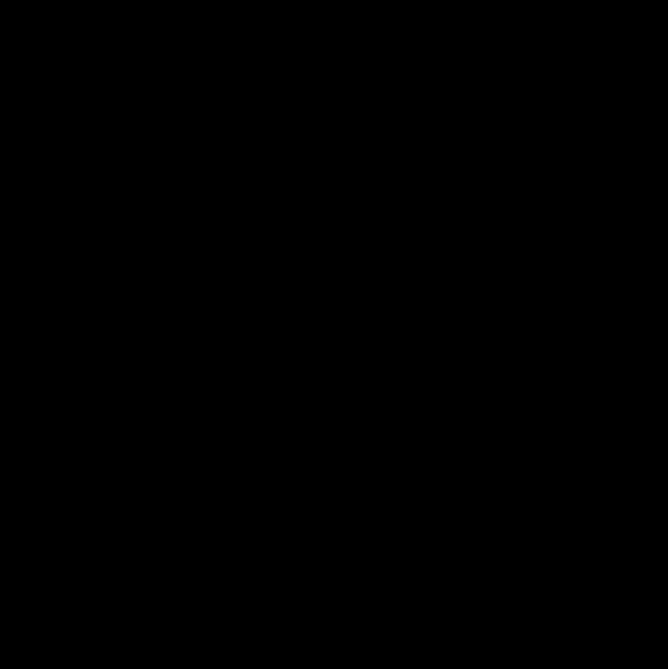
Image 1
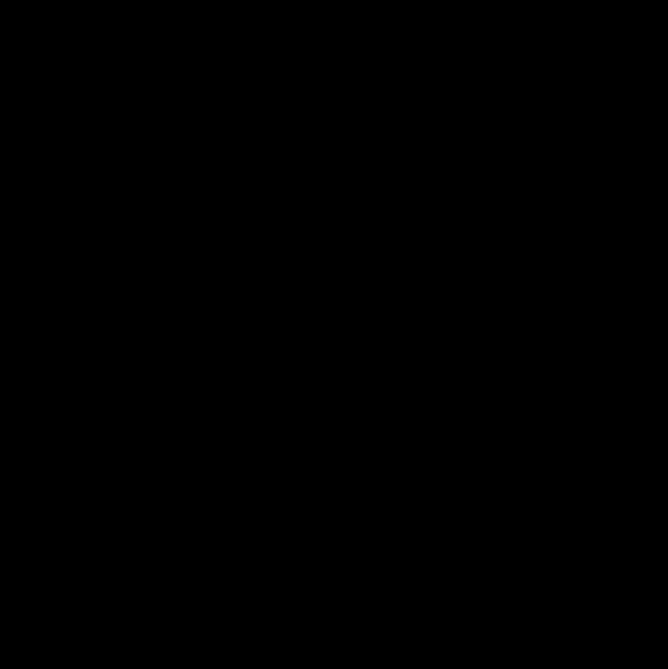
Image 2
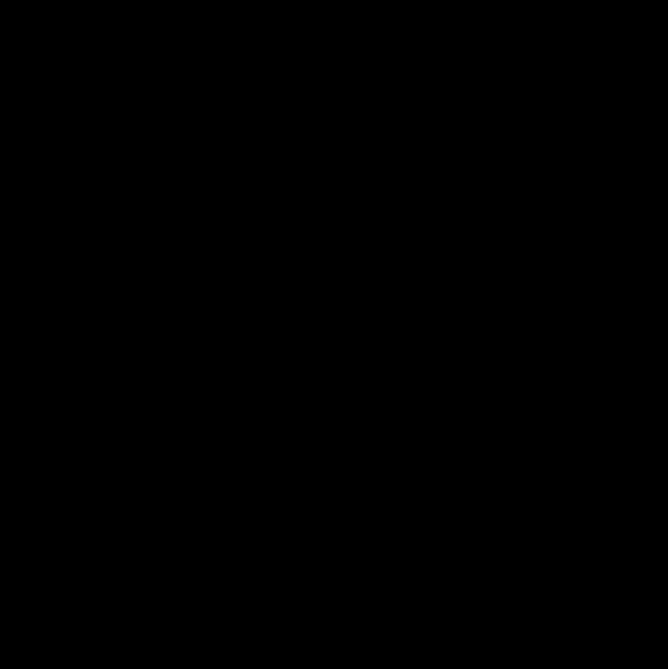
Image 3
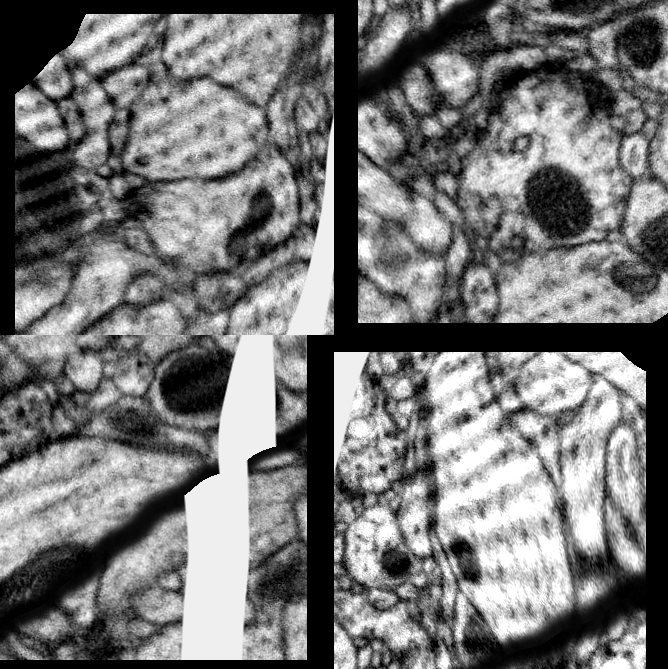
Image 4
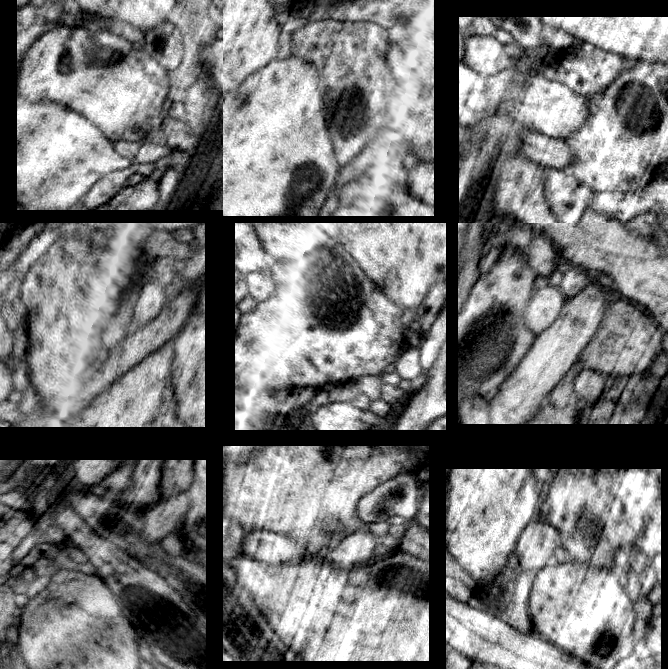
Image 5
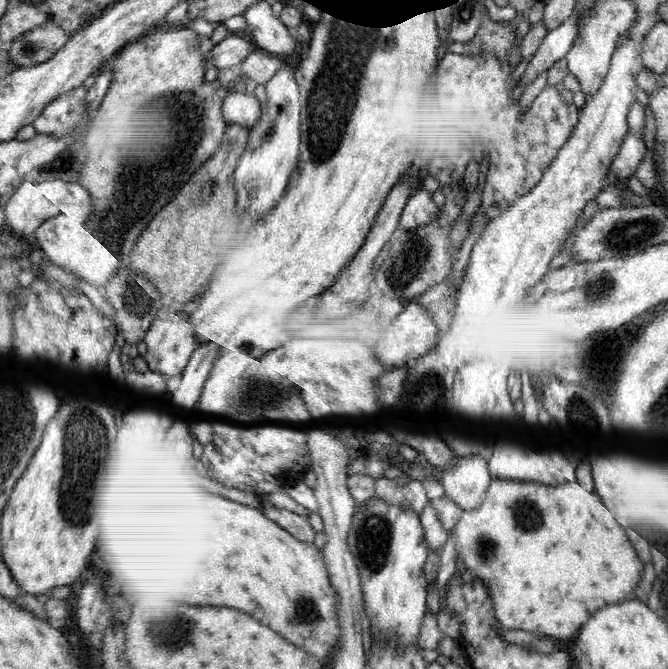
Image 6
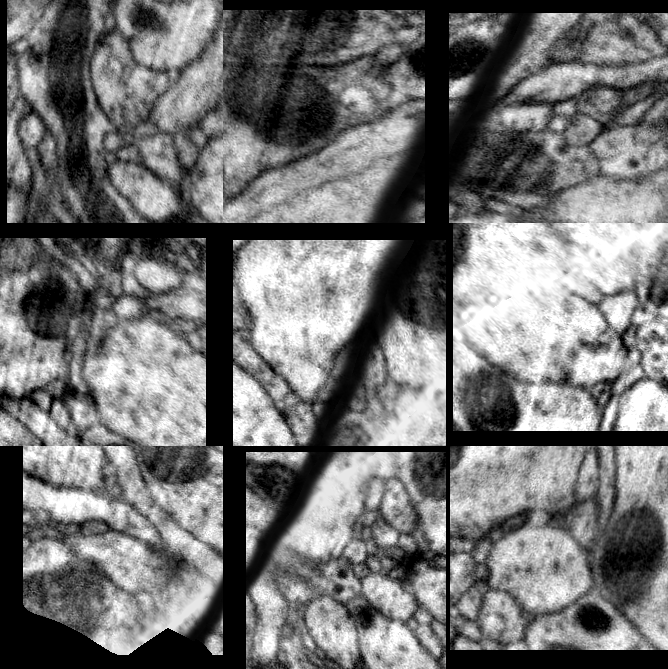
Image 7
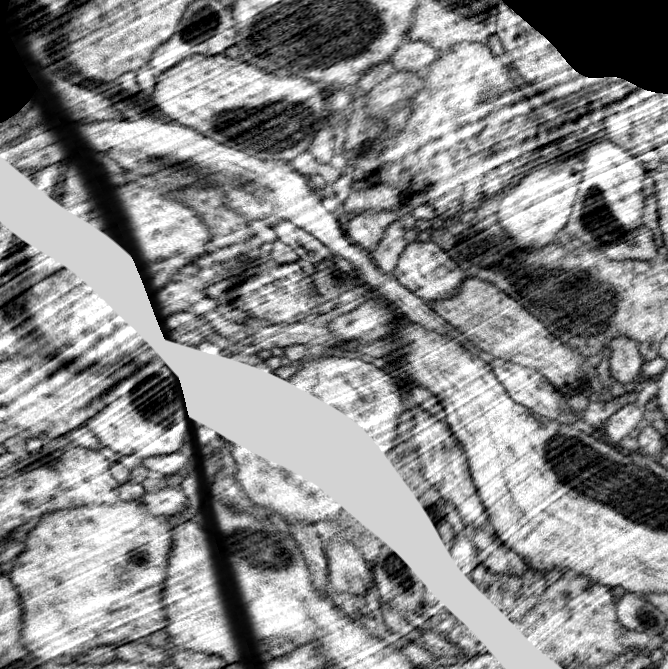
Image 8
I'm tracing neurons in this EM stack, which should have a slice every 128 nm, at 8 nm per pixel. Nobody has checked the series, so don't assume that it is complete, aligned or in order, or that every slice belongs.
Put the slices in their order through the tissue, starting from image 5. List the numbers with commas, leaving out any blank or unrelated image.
5, 4, 8, 6, 7

